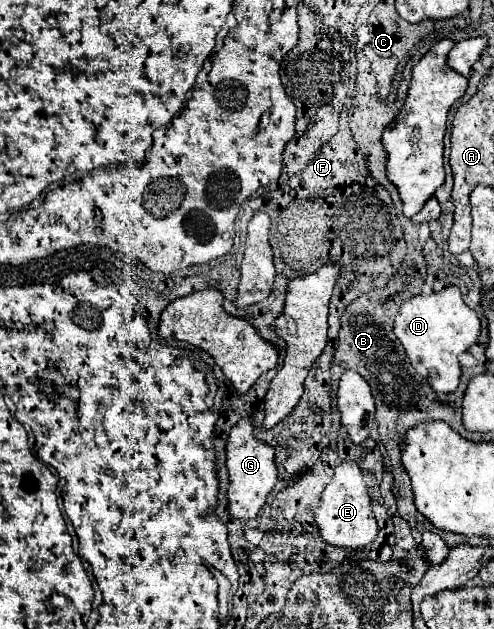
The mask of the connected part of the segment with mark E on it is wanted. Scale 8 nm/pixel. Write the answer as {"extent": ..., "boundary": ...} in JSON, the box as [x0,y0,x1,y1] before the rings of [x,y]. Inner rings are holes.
{"extent":[315,460,377,548],"boundary":[[[351,460],[343,462],[335,468],[333,480],[321,494],[321,504],[315,510],[315,522],[319,526],[319,534],[327,544],[345,546],[345,548],[363,548],[365,544],[377,538],[377,520],[373,516],[371,498],[367,494],[365,476],[361,468]]]}

